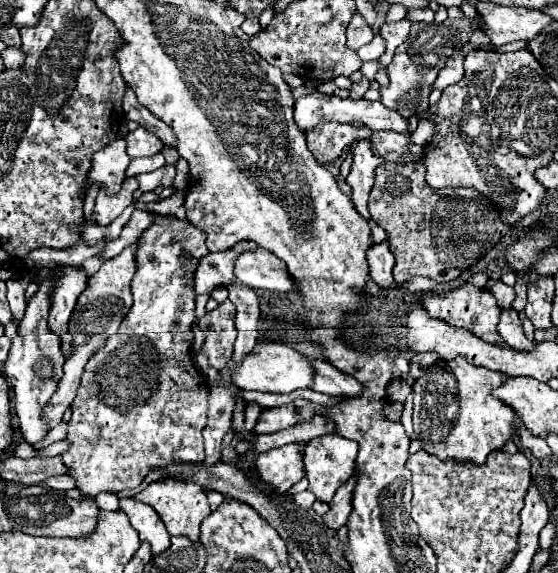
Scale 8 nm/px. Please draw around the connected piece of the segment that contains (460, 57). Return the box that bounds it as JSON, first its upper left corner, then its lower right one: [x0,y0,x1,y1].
[433,52,465,90]

